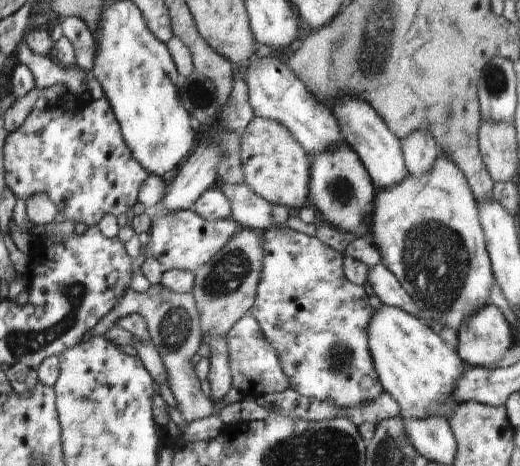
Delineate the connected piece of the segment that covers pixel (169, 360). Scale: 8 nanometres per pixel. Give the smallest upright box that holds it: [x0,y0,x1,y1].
[91,284,214,425]

